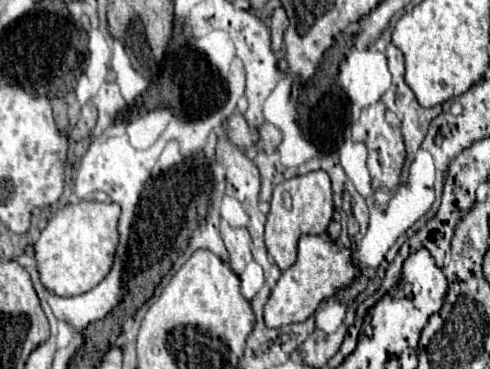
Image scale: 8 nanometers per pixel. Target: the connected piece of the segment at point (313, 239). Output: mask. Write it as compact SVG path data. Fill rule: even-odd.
M302 235L298 241L296 263L286 271L282 271L264 305L266 327L282 327L306 321L316 311L320 301L328 299L338 289L350 285L358 275L360 275L358 267L350 263L350 249L338 247L334 241L320 235Z

